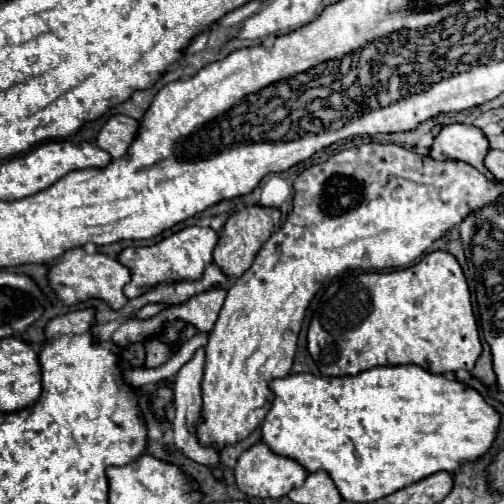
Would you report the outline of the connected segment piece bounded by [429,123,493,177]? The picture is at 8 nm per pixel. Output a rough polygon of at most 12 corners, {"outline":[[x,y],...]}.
{"outline":[[445,125],[429,157],[483,165],[489,143],[473,125]]}

